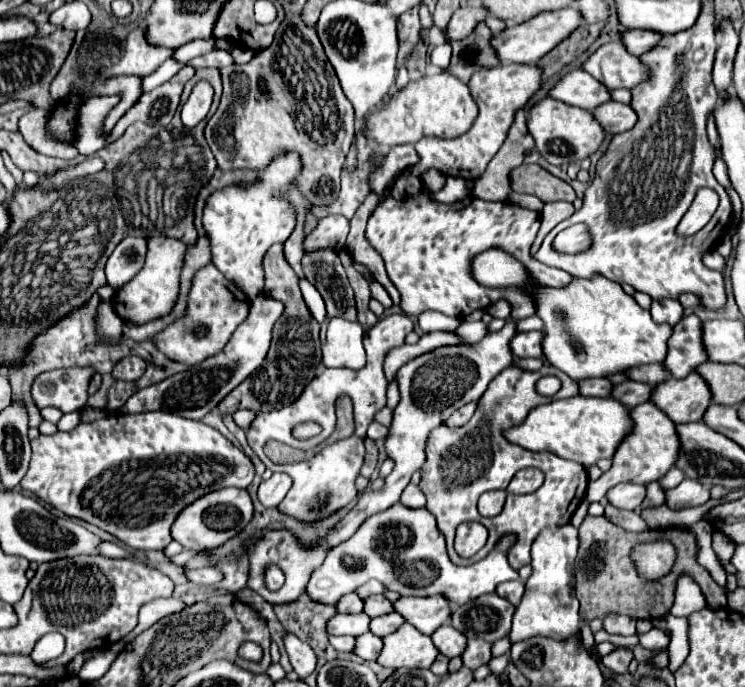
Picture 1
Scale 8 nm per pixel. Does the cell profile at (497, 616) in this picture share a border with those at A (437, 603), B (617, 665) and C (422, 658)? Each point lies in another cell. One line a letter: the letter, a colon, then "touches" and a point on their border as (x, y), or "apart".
A: touches (450, 613)
B: apart
C: apart

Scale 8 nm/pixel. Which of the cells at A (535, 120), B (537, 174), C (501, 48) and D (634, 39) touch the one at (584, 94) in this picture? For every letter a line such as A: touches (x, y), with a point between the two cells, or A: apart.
A: touches (569, 104)
B: apart
C: apart
D: apart

